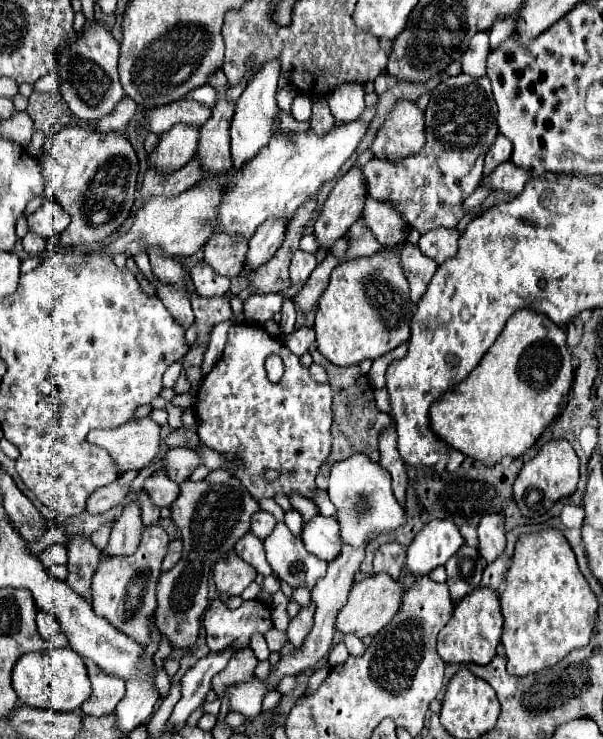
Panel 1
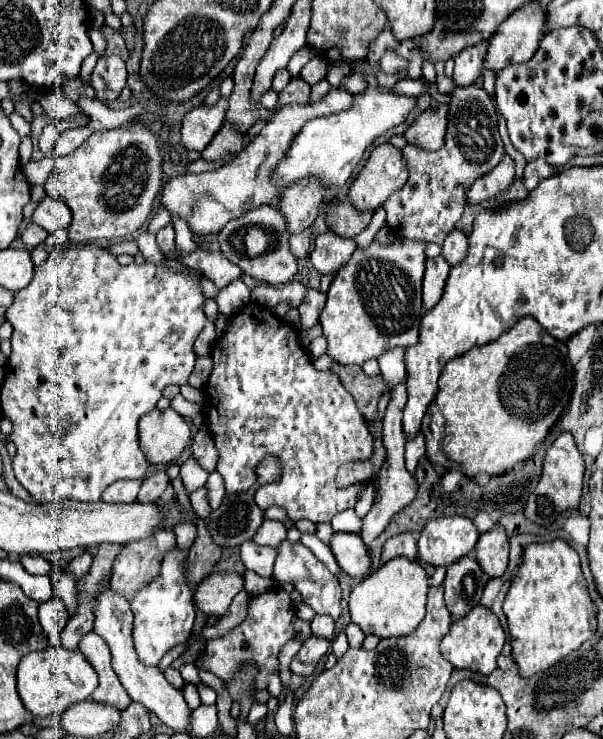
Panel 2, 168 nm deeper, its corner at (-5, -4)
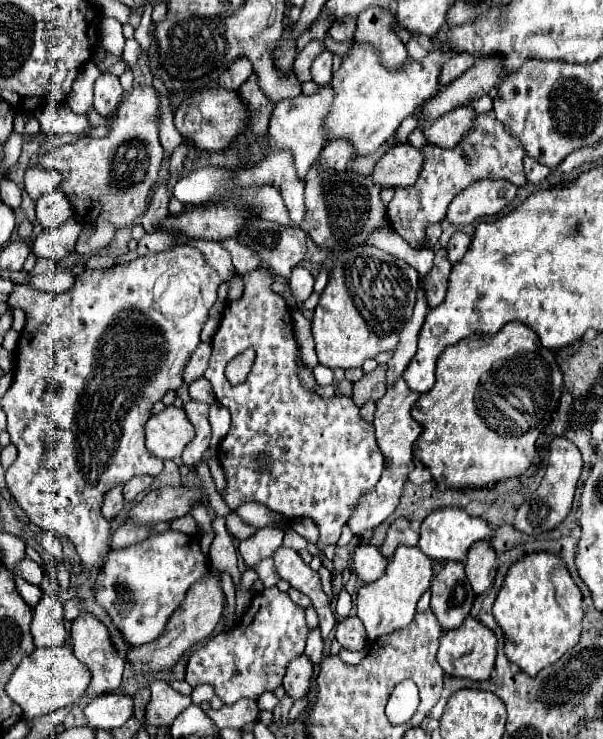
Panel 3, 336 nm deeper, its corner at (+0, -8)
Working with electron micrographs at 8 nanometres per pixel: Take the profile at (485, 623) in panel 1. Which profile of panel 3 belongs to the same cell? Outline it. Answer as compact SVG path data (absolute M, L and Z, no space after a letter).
M466 617L464 623L456 629L450 629L442 635L438 655L436 655L440 667L444 669L446 675L452 677L462 677L462 679L472 679L472 681L484 681L490 677L496 661L496 637L494 633L484 627L478 619Z

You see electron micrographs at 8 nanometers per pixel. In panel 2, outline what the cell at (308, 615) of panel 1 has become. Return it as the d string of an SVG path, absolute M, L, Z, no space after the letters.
M311 635L307 641L303 641L297 657L291 663L291 671L297 675L305 675L305 677L311 675L317 669L323 655L329 651L329 647L331 647L329 639Z

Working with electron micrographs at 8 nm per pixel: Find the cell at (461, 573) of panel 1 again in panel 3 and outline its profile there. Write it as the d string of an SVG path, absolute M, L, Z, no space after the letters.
M458 561L444 565L444 569L432 579L430 593L430 609L444 631L462 625L476 597L468 585L468 579L464 577L464 565Z

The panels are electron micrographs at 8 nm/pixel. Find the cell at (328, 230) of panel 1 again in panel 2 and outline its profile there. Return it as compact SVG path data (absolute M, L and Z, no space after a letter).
M379 145L371 151L359 177L347 191L357 211L375 211L383 201L405 183L407 169L401 151L391 145Z

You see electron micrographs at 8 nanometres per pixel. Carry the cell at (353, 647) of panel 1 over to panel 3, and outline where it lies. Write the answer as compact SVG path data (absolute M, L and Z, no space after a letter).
M346 617L344 621L338 623L336 627L336 639L340 641L342 647L350 651L360 651L366 645L366 629L360 621L360 617Z

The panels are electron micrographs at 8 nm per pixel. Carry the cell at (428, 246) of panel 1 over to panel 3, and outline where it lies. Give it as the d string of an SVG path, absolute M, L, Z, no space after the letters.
M456 231L454 237L450 239L448 247L446 247L446 249L448 249L448 259L450 259L452 263L458 263L458 261L466 255L470 243L472 243L472 237L470 237L470 235L466 235L466 233L462 233L462 231Z

